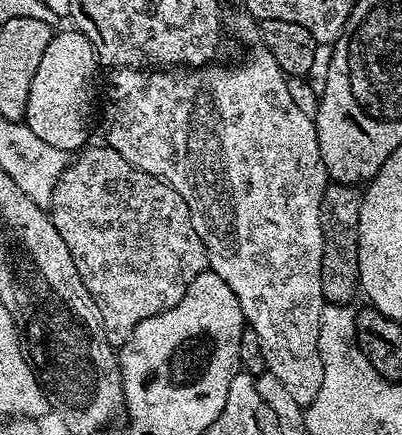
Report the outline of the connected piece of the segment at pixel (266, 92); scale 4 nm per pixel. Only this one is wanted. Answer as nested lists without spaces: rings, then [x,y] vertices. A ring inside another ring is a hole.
[[[262,46],[245,58],[241,64],[220,64],[213,62],[201,68],[189,67],[187,70],[145,70],[143,68],[118,68],[111,73],[108,80],[108,89],[102,92],[102,116],[108,119],[107,147],[118,150],[126,162],[130,162],[138,170],[142,170],[151,176],[159,176],[161,180],[167,180],[182,198],[186,198],[186,206],[192,215],[194,230],[198,230],[198,238],[206,246],[208,255],[208,268],[222,278],[234,290],[238,302],[242,306],[242,314],[247,327],[252,328],[258,334],[258,342],[262,342],[262,354],[266,358],[266,369],[286,391],[294,397],[294,402],[301,406],[307,406],[318,398],[318,390],[322,387],[322,358],[318,354],[318,326],[320,315],[326,303],[322,294],[322,242],[324,231],[320,221],[320,207],[322,206],[322,194],[327,190],[330,177],[324,159],[320,153],[320,143],[316,133],[316,125],[313,117],[302,114],[296,103],[290,98],[287,90],[287,82],[284,72],[274,62],[274,54]]]

